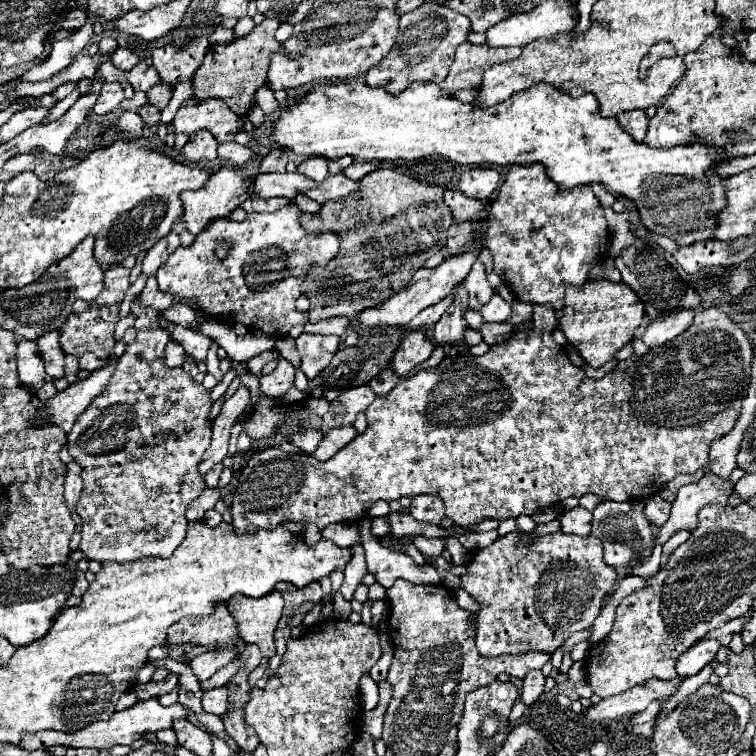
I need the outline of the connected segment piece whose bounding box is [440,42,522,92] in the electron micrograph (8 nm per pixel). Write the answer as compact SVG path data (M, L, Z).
M464 42L456 50L456 58L450 68L450 74L440 84L440 88L444 88L446 92L452 92L452 90L480 86L484 70L488 70L494 64L514 60L521 52L520 47L492 48L488 44L474 46L470 42Z

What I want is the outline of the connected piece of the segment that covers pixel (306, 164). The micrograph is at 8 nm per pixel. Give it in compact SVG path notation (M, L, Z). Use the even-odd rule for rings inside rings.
M306 158L300 166L298 172L314 182L322 182L326 176L330 176L328 172L328 160L326 158Z

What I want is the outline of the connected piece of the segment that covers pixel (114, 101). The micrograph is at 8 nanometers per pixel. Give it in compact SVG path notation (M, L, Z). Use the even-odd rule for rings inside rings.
M104 82L102 90L100 90L100 96L98 96L98 102L94 104L94 112L96 114L108 114L110 110L114 110L120 102L124 100L124 90L118 82L110 84L110 82Z

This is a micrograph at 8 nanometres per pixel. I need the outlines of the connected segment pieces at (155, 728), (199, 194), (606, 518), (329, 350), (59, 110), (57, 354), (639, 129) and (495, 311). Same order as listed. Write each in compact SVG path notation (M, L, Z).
M148 698L148 700L140 700L134 706L122 710L122 712L114 712L110 716L108 722L92 722L86 728L78 730L78 732L58 732L58 730L44 730L44 732L36 732L36 734L24 734L20 746L26 750L40 750L52 744L62 744L62 746L72 746L72 748L112 748L116 744L126 744L130 746L132 742L148 736L148 734L156 734L160 730L172 728L174 720L186 720L190 714L190 708L186 708L184 704L176 702L172 706L162 706L158 702L158 698Z
M220 168L214 172L208 182L194 192L184 192L180 194L180 200L184 202L184 214L182 220L186 224L186 230L190 234L198 234L210 220L214 218L226 218L236 206L240 206L248 198L248 186L246 186L246 174L244 170L232 170L232 168Z
M604 500L594 508L594 520L592 520L592 536L600 538L604 544L604 560L618 568L632 568L640 566L650 560L652 548L654 548L654 534L652 534L652 524L648 522L644 514L644 504L642 502L610 502Z
M302 332L296 338L296 350L302 358L300 370L306 374L306 378L314 378L320 374L328 362L332 360L332 354L340 348L342 340L338 336L322 336L322 334L306 334Z
M73 90L68 96L66 96L63 100L58 101L55 106L51 109L49 115L44 122L54 121L60 118L67 110L76 102L76 100L81 96L78 90Z
M50 330L42 336L36 338L38 342L38 352L44 360L46 372L52 378L60 378L64 374L64 350L60 348L60 332L58 330Z
M630 110L616 116L622 130L626 130L636 142L642 142L648 130L648 116L644 110Z
M494 294L494 298L490 298L490 302L484 306L484 310L480 310L480 314L486 322L508 322L512 306L500 294Z

